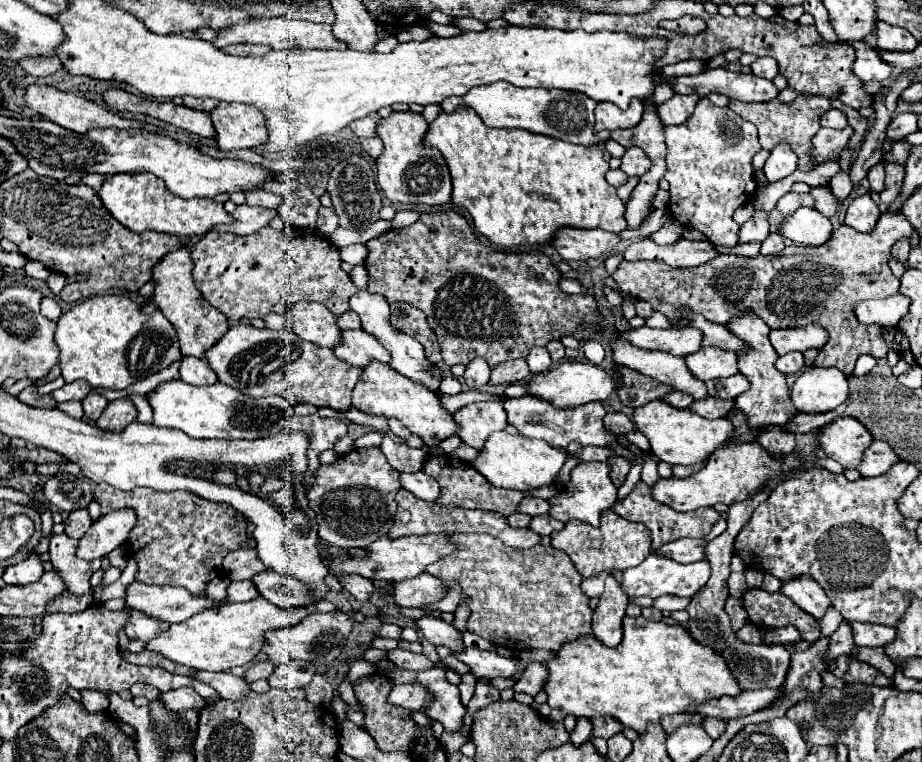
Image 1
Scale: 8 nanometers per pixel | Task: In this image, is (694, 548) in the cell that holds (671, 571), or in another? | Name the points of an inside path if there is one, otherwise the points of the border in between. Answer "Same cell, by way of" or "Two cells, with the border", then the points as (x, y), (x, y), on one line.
Two cells, with the border (656, 551), (656, 554), (658, 556), (665, 556), (670, 558), (670, 560), (675, 560), (676, 562), (685, 565), (706, 559)

